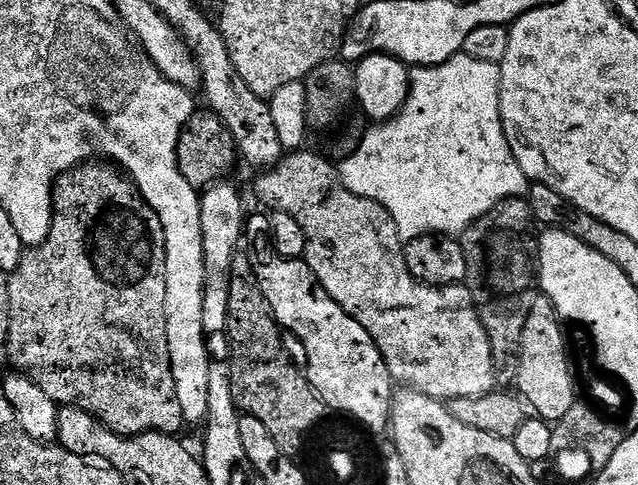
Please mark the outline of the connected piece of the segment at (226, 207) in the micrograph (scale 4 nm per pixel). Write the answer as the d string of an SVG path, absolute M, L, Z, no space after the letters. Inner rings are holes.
M231 181L211 184L202 192L201 233L203 234L203 260L205 261L205 289L203 290L203 326L219 333L226 332L229 317L229 289L231 288L231 266L240 250L239 239L245 235L243 199Z

